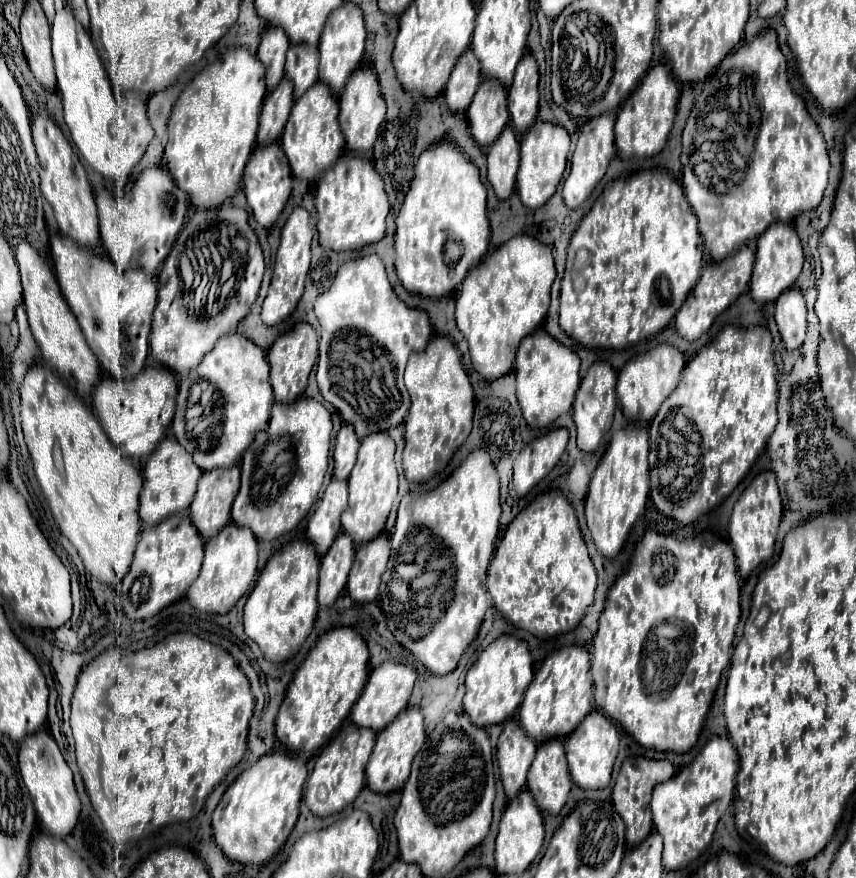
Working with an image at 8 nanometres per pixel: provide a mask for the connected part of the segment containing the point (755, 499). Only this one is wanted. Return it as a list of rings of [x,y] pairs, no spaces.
[[[764,471],[742,493],[738,503],[734,505],[732,519],[730,519],[728,533],[730,533],[730,543],[736,555],[736,565],[740,575],[744,577],[750,575],[762,561],[772,557],[780,517],[782,517],[782,499],[780,499],[778,483],[776,483],[776,473]]]

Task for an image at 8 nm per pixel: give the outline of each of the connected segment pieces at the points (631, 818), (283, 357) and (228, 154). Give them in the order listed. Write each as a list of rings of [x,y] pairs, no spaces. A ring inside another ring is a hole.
[[[628,757],[624,759],[614,789],[612,803],[614,809],[626,823],[626,841],[630,847],[636,847],[652,831],[652,813],[650,813],[650,793],[656,783],[664,783],[674,775],[674,765],[668,759],[648,759],[648,757]]]
[[[298,321],[288,333],[280,335],[272,347],[268,349],[268,363],[270,363],[270,385],[274,389],[276,403],[290,403],[296,401],[308,383],[308,375],[312,371],[312,365],[318,357],[318,339],[310,323]]]
[[[234,47],[222,53],[178,97],[170,121],[174,137],[164,147],[164,163],[176,185],[188,193],[194,207],[218,207],[238,191],[244,165],[254,149],[264,97],[264,65],[246,47]]]

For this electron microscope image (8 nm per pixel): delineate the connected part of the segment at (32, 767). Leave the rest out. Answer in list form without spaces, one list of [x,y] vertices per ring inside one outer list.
[[[40,729],[38,733],[24,737],[20,741],[20,751],[18,751],[18,761],[20,761],[20,775],[24,779],[24,785],[30,791],[30,797],[34,801],[36,815],[42,823],[42,829],[50,835],[66,837],[80,815],[80,799],[74,787],[74,775],[62,757],[60,747],[56,745],[54,737],[46,731]]]

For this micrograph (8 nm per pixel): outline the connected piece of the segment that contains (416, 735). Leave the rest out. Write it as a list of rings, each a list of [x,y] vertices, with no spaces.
[[[406,707],[386,729],[382,729],[382,733],[376,735],[374,753],[366,765],[366,783],[370,785],[370,789],[378,793],[400,789],[410,775],[412,759],[424,745],[424,739],[426,733],[424,733],[424,717],[420,707]]]

